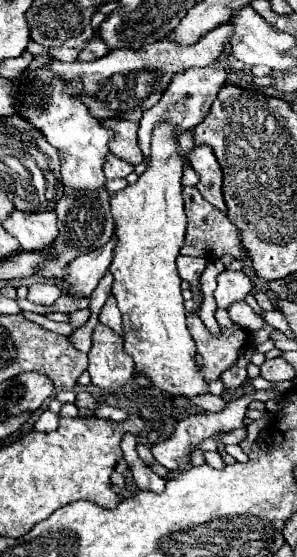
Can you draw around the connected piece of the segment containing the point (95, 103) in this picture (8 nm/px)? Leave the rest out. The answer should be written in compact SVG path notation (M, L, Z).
M226 22L214 28L212 32L208 32L204 40L200 40L194 46L180 46L172 40L164 40L164 42L144 46L140 50L118 48L118 50L112 50L108 56L92 60L92 62L80 62L80 60L58 62L56 60L48 64L48 68L52 68L60 78L66 78L66 80L80 78L80 82L84 84L84 92L86 92L84 102L88 104L92 116L96 118L116 116L116 118L138 122L142 118L142 112L150 110L160 100L160 96L168 88L170 78L174 74L180 74L194 66L212 64L222 54L224 44L230 40L228 36L232 36L232 24Z

